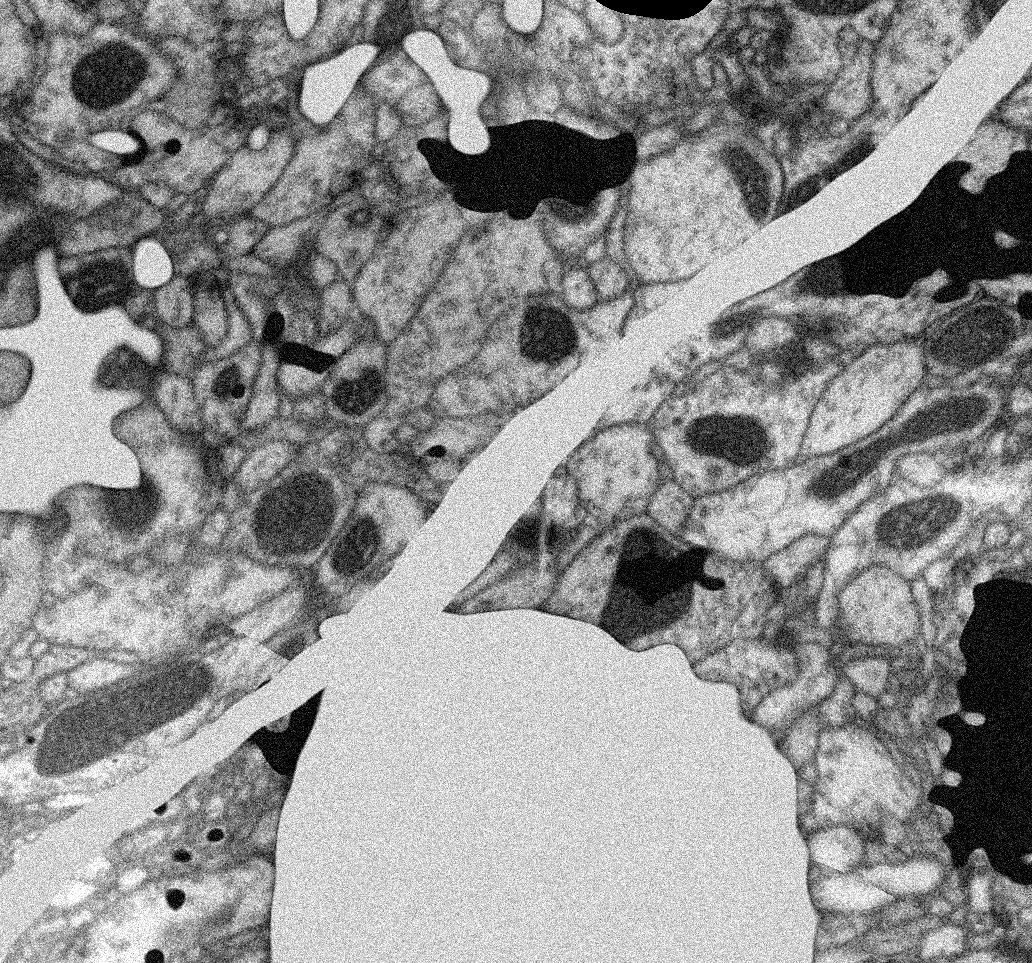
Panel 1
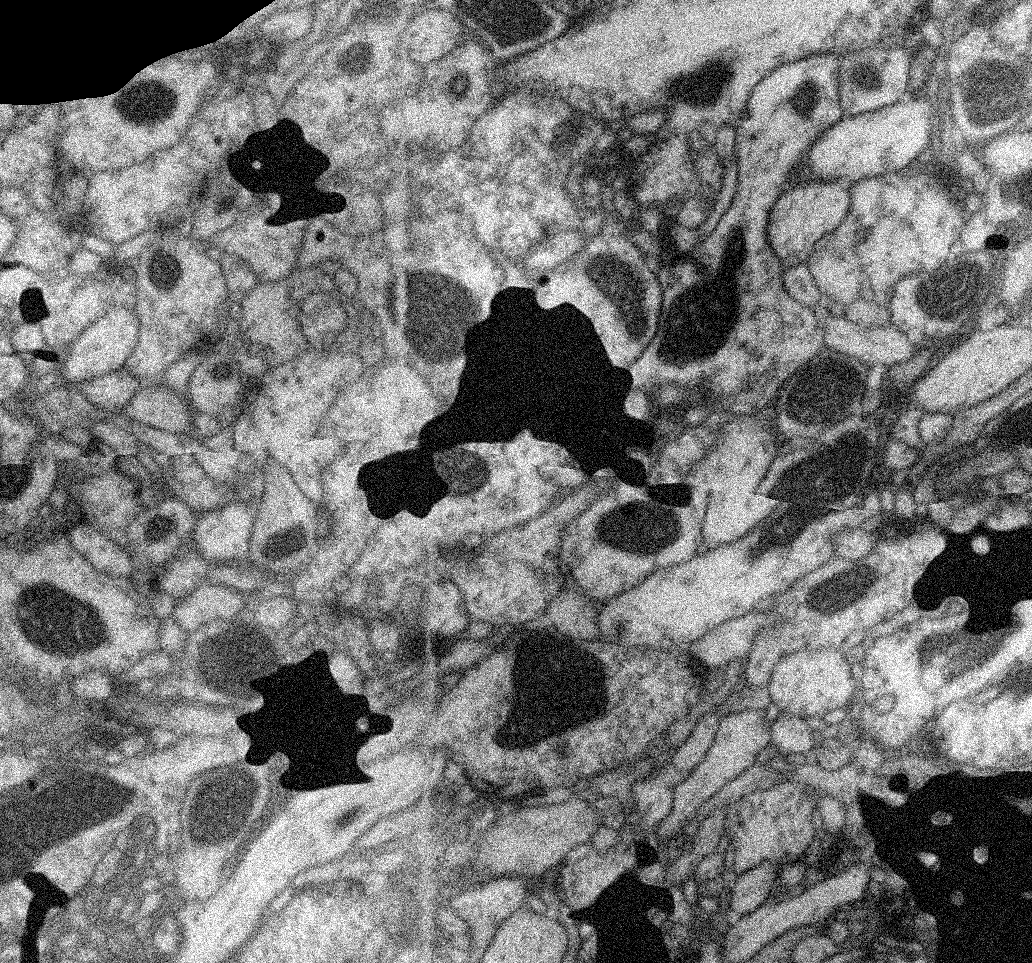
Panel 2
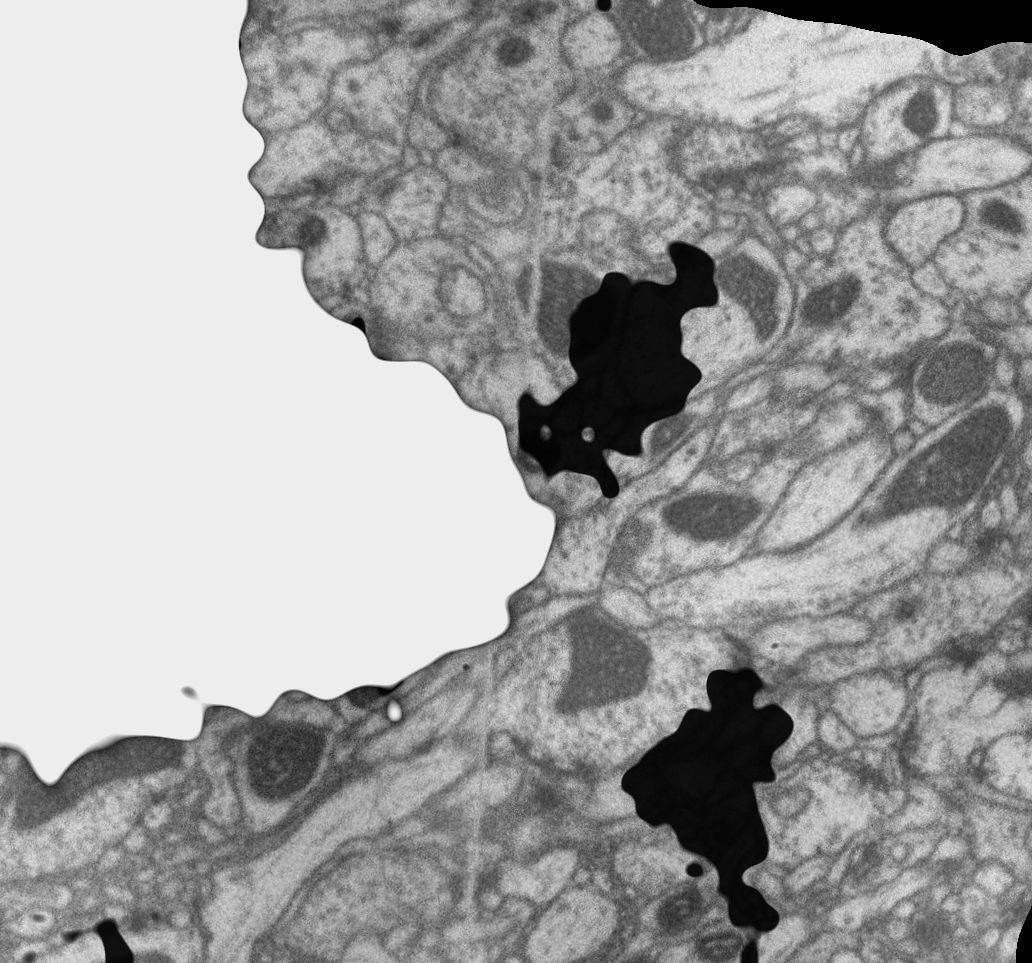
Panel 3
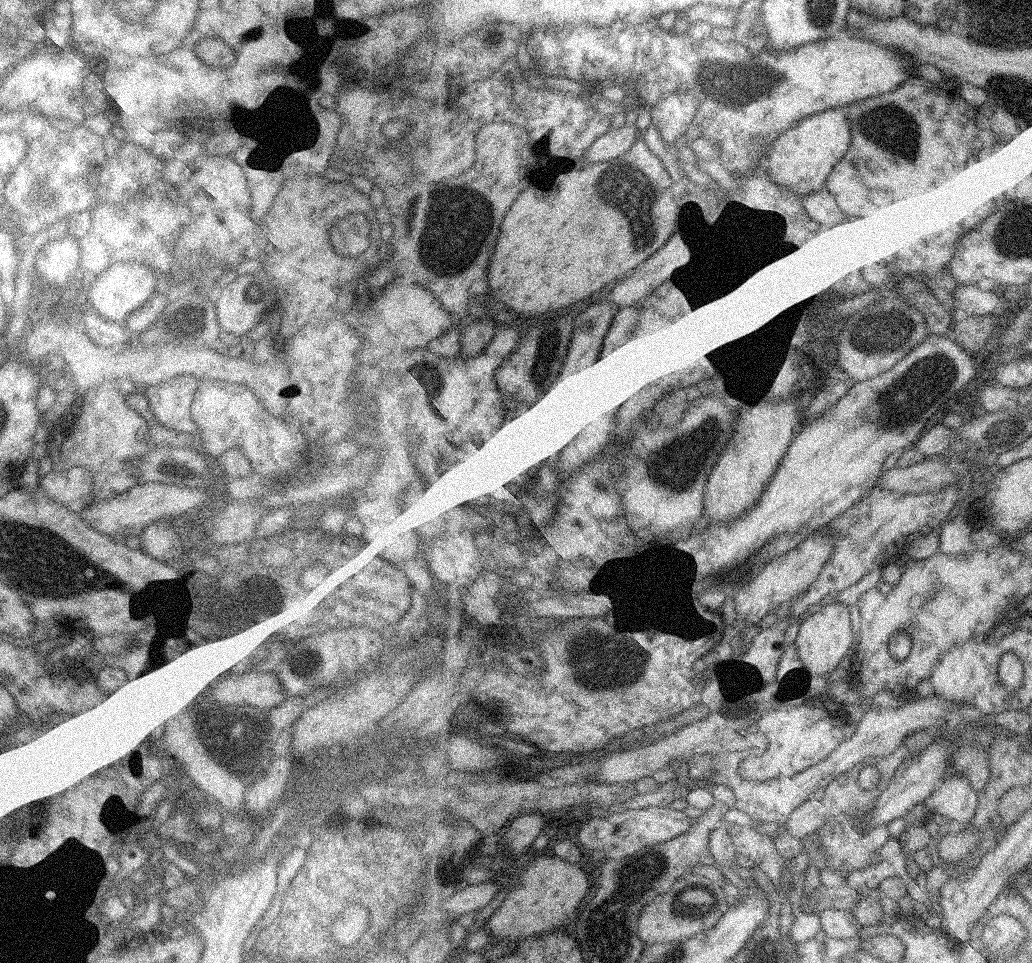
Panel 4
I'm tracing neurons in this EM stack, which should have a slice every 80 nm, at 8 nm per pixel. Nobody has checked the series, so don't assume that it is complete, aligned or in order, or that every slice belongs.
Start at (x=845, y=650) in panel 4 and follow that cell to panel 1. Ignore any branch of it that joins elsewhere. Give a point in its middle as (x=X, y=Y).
(x=883, y=608)

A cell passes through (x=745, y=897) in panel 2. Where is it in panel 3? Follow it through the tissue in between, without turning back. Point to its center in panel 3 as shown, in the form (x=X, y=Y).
(x=802, y=879)

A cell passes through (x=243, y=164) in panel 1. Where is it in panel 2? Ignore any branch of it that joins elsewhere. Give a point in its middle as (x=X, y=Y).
(x=102, y=349)

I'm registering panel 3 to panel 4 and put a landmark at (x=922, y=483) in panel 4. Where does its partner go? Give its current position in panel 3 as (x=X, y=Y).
(x=981, y=570)

